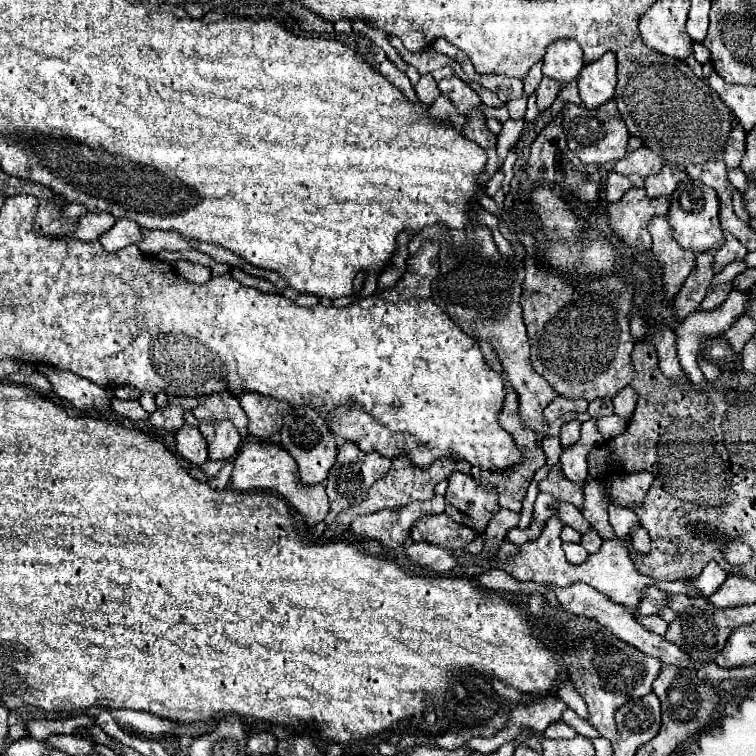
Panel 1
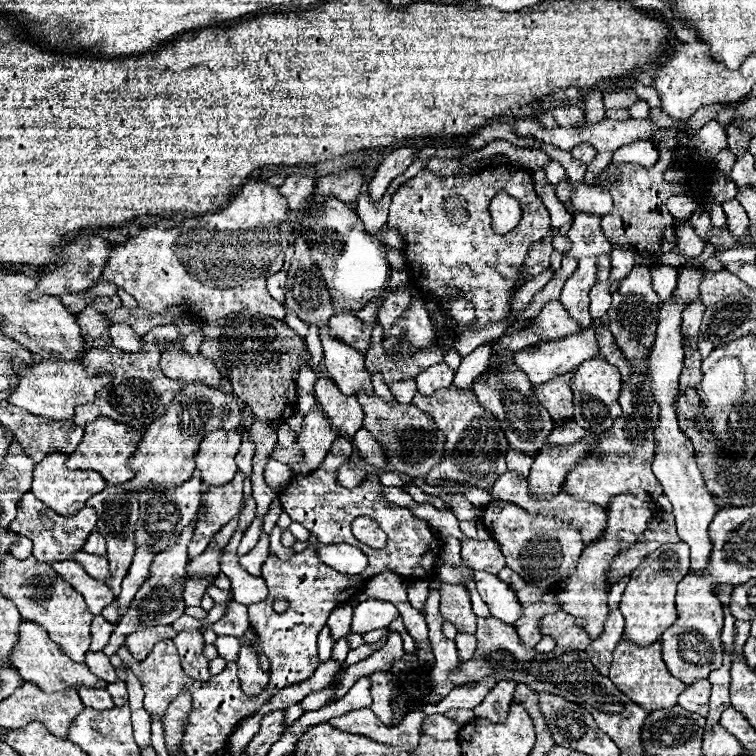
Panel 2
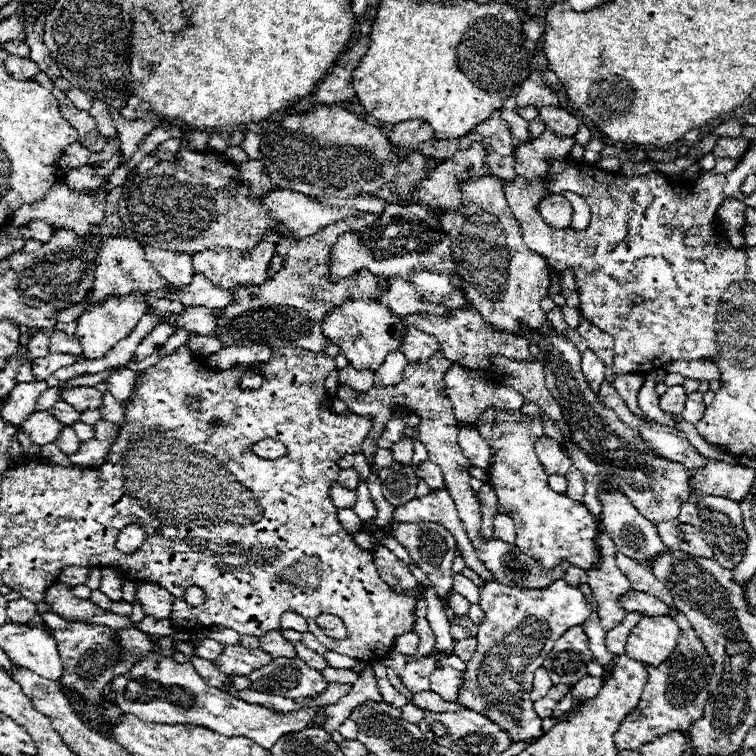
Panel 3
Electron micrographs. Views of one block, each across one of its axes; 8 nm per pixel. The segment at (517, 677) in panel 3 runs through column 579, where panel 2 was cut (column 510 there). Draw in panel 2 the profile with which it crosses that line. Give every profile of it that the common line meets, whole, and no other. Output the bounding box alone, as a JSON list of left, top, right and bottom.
[474,570,522,624]

